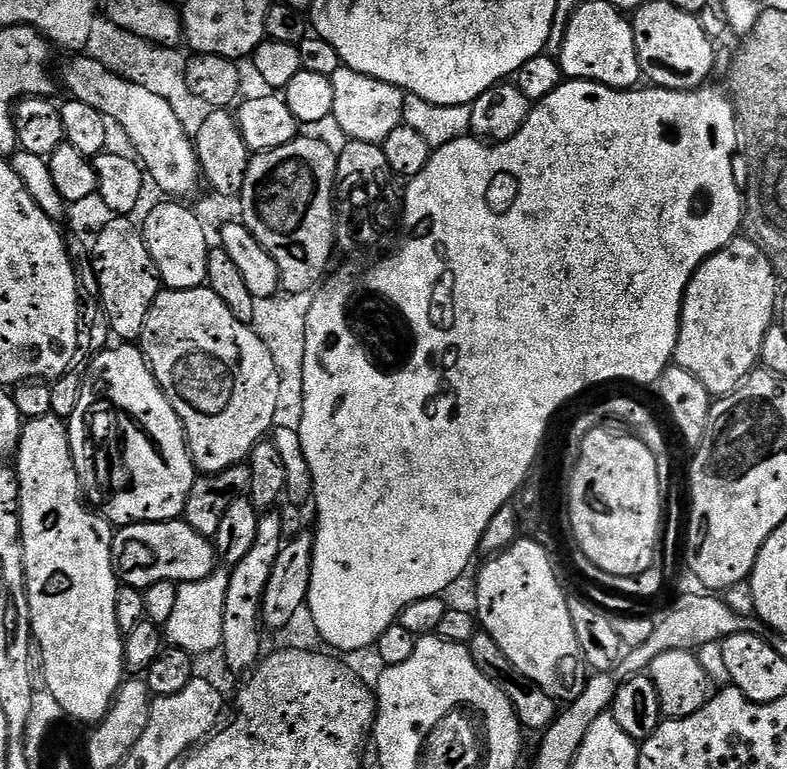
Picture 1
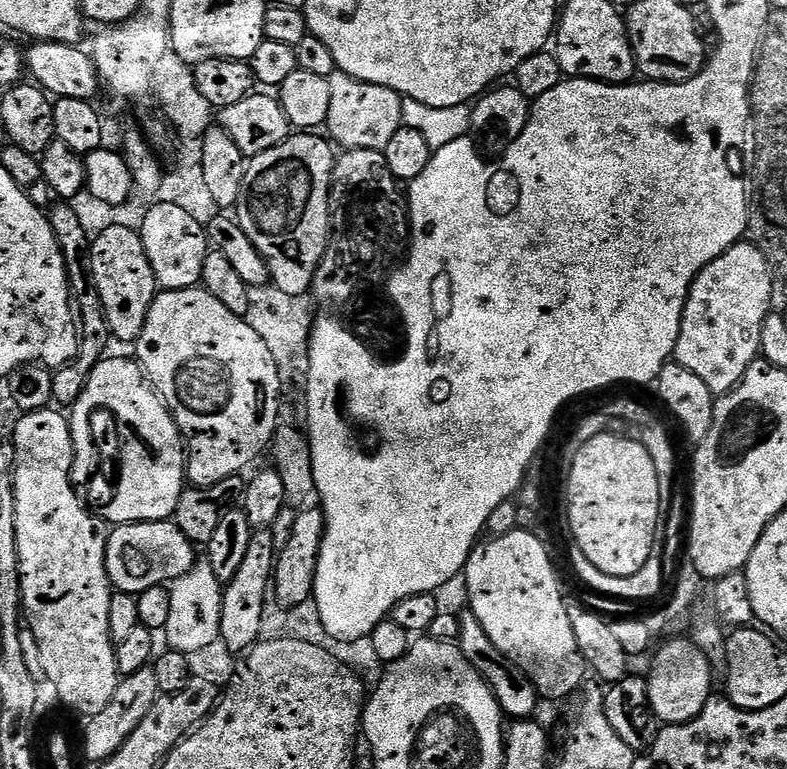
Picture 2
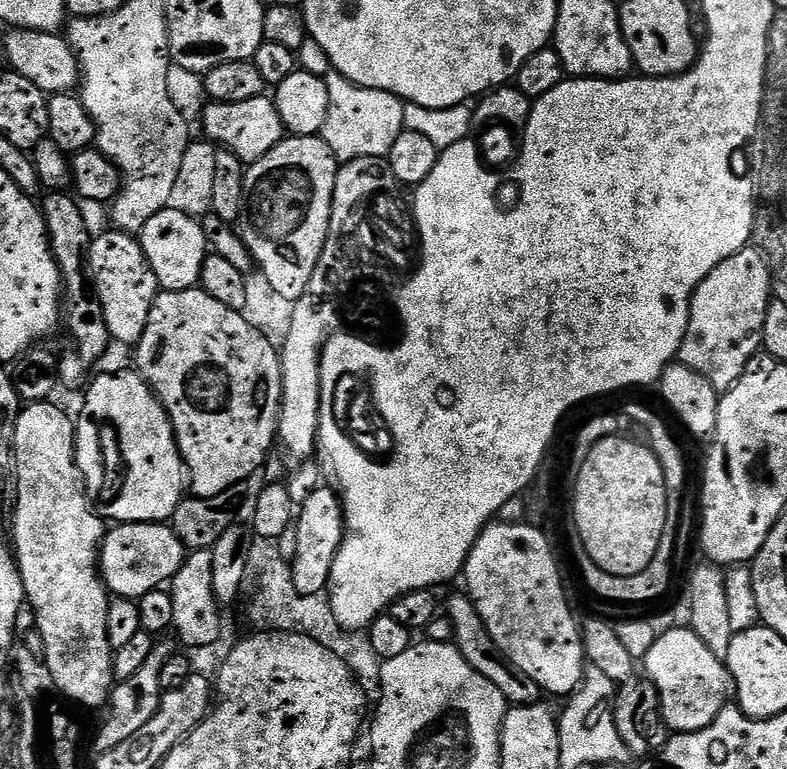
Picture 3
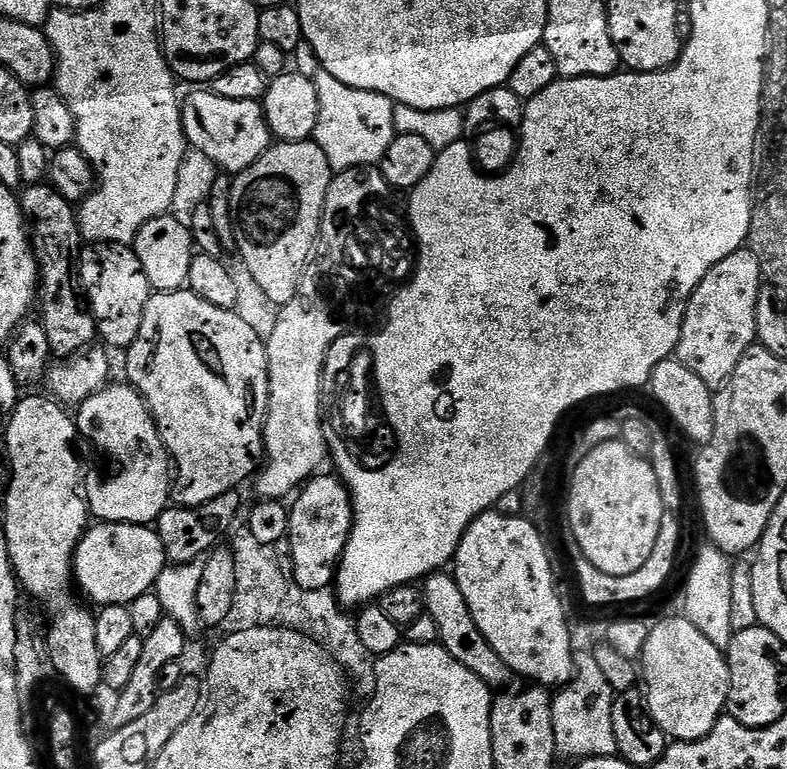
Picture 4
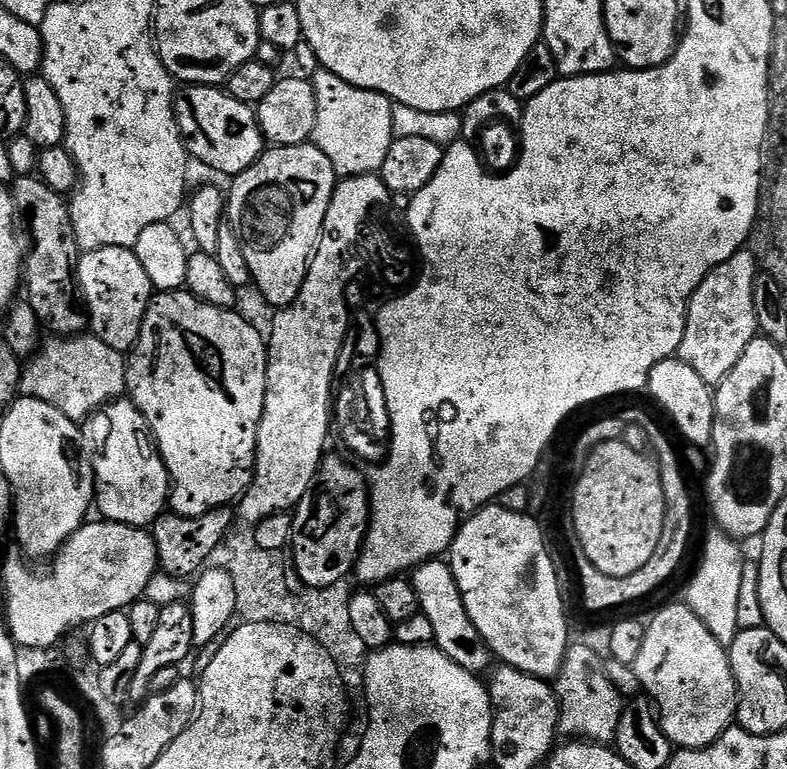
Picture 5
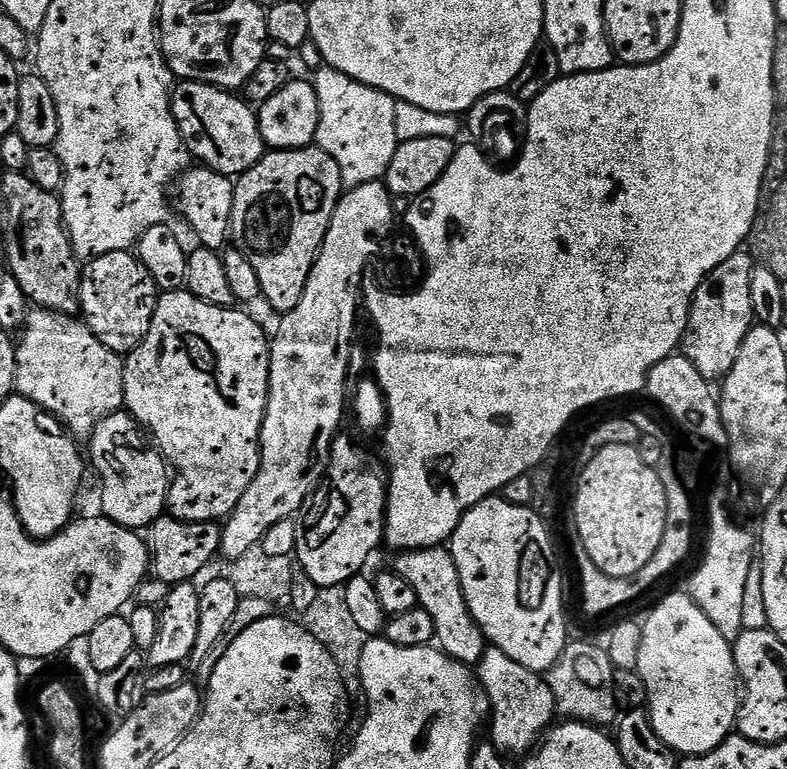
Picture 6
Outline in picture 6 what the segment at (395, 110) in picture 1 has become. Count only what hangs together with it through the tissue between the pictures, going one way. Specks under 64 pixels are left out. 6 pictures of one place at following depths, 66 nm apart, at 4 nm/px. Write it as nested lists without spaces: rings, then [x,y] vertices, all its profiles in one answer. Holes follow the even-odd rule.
[[[321,66],[314,72],[314,83],[318,94],[318,130],[314,144],[326,154],[330,154],[334,162],[338,162],[341,185],[349,189],[369,184],[375,180],[383,181],[386,170],[390,166],[390,158],[394,158],[394,150],[398,143],[394,134],[396,100],[387,92],[379,92],[368,84],[363,84],[342,74],[337,68]]]

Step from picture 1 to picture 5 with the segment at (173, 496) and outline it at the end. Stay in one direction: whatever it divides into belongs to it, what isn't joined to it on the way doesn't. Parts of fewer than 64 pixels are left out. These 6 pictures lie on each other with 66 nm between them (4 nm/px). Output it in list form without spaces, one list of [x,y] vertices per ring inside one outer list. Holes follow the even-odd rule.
[[[121,398],[119,400],[113,400],[110,404],[105,404],[103,408],[98,412],[92,413],[86,421],[86,427],[88,427],[88,432],[86,428],[86,440],[93,444],[96,449],[92,452],[92,472],[96,475],[96,480],[94,479],[94,508],[95,511],[100,511],[105,521],[114,524],[129,524],[131,528],[143,528],[147,529],[149,526],[156,523],[157,518],[162,515],[165,511],[166,505],[170,500],[170,477],[168,474],[168,468],[164,465],[164,459],[160,456],[160,449],[156,446],[156,441],[152,438],[152,431],[150,426],[146,422],[146,418],[140,411],[137,410],[135,404],[132,403],[131,399]]]

